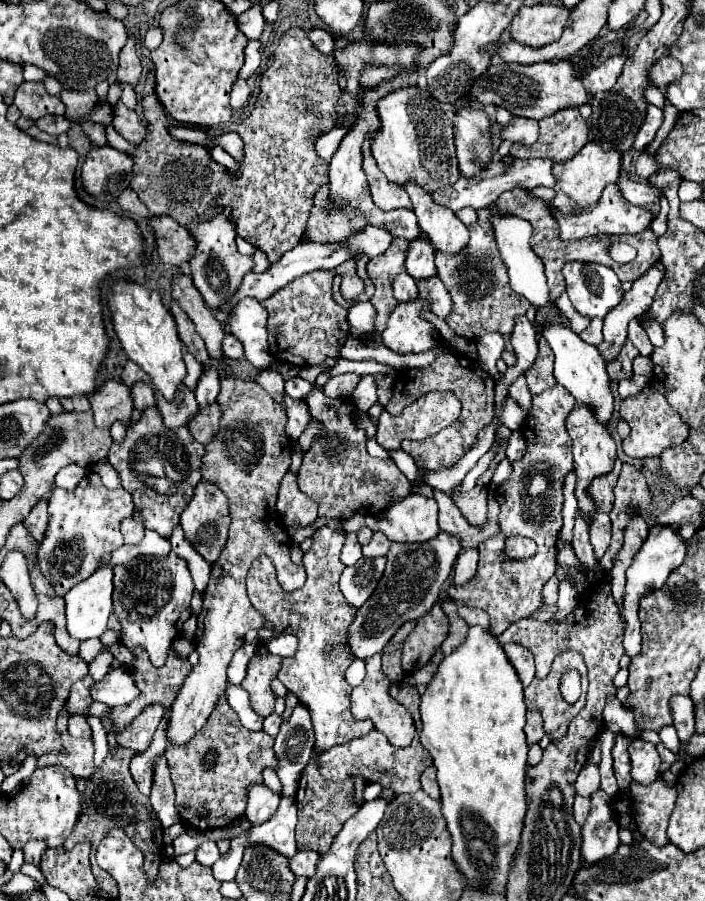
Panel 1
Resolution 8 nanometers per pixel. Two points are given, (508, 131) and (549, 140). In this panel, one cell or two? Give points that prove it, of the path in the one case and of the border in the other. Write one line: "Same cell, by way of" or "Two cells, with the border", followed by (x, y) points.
Two cells, with the border (512, 143), (521, 143), (526, 145), (534, 144), (539, 139), (540, 136), (539, 121)

